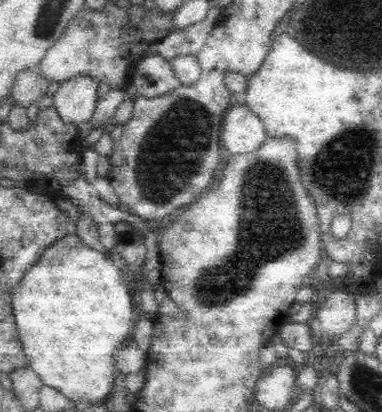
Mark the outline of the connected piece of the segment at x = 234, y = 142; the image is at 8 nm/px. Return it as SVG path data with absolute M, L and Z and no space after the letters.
M233 101L225 109L219 128L219 142L224 152L231 156L250 154L265 140L261 120L243 104Z

